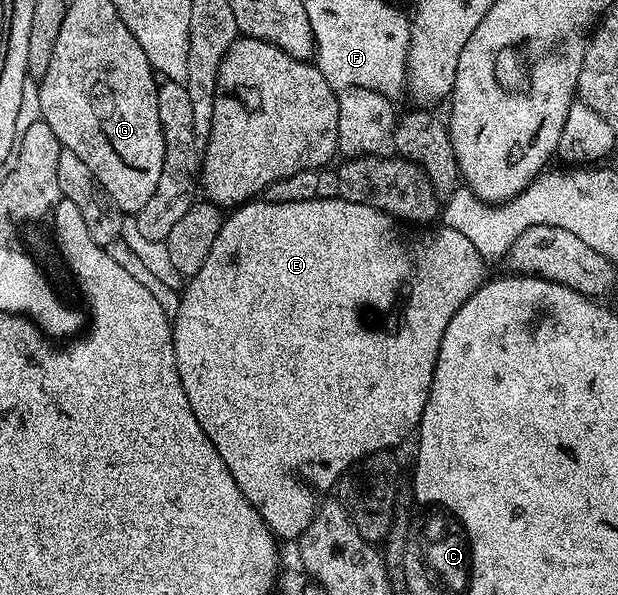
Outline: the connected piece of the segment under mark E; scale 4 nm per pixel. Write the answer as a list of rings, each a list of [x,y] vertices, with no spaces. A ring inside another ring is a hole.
[[[321,195],[302,203],[270,203],[253,199],[235,206],[223,218],[221,229],[201,269],[183,286],[180,306],[172,321],[178,379],[182,379],[182,391],[186,391],[186,399],[190,399],[194,419],[198,419],[210,443],[214,443],[214,451],[222,455],[222,463],[226,463],[230,475],[234,475],[234,483],[238,483],[242,495],[246,495],[281,542],[295,542],[314,519],[318,500],[308,485],[331,490],[357,461],[372,453],[395,450],[395,445],[402,444],[417,432],[430,395],[442,335],[450,319],[454,319],[454,311],[458,311],[458,307],[462,307],[462,303],[466,303],[466,299],[470,299],[470,295],[474,295],[486,280],[484,257],[474,251],[466,235],[448,225],[441,224],[440,229],[413,227],[397,221],[389,213],[366,207],[366,203],[350,203],[345,197],[331,196]]]

